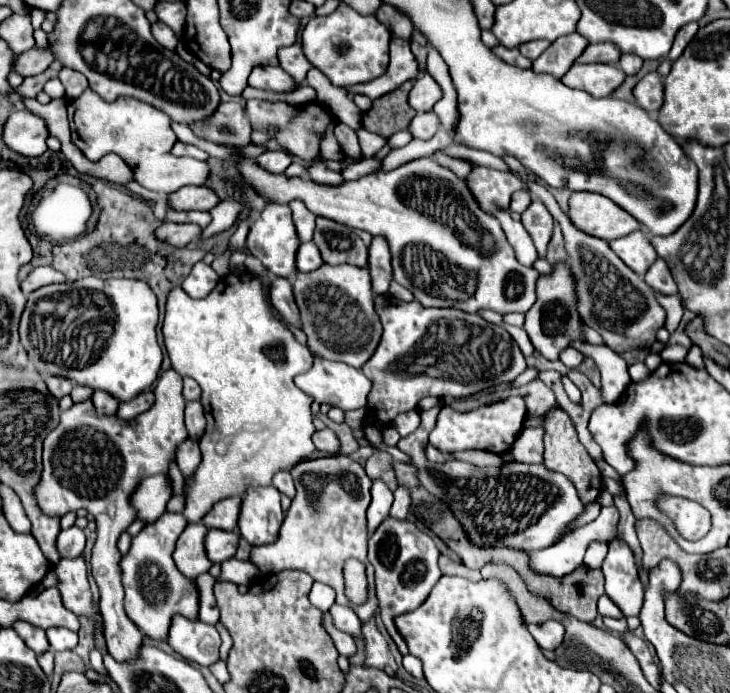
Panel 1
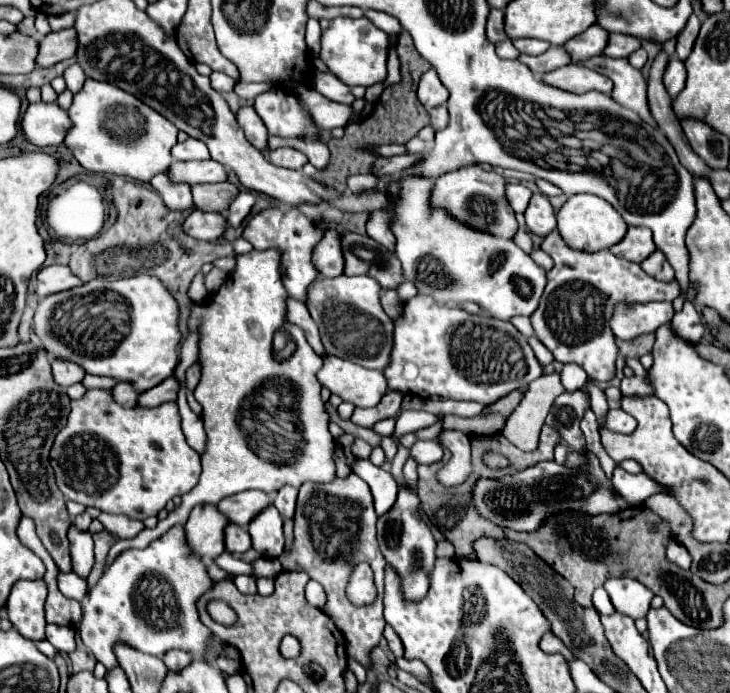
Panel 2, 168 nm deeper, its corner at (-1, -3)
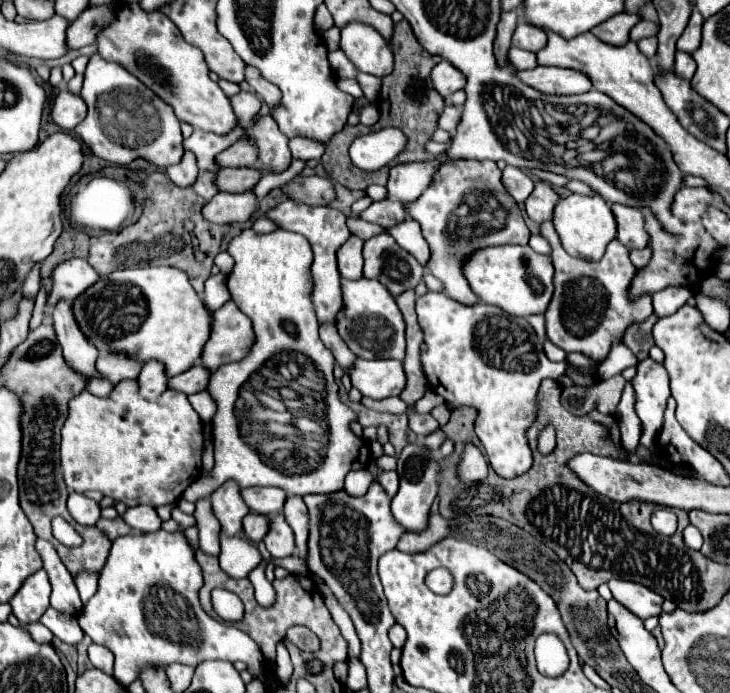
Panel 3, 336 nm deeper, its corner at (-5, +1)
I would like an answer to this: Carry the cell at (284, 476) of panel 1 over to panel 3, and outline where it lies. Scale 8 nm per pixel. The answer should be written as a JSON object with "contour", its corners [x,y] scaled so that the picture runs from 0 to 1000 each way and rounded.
{"contour":[[[393,716],[390,722],[390,750],[393,756],[401,762],[404,768],[404,791],[407,791],[407,802],[410,805],[418,805],[421,802],[421,750],[423,750],[423,742],[421,742],[421,730],[415,724],[412,716]]]}

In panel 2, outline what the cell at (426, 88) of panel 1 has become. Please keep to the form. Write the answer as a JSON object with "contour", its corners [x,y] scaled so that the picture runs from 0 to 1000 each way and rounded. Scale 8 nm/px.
{"contour":[[[590,98],[585,107],[577,110],[571,139],[574,139],[574,147],[577,147],[585,159],[590,159],[590,156],[596,156],[596,153],[610,150],[612,141],[615,141],[615,133],[612,133],[612,127],[607,127],[604,115],[599,113],[599,104]]]}

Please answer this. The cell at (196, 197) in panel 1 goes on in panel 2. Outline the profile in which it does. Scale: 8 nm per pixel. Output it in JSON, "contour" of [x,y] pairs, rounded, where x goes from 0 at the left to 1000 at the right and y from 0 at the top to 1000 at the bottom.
{"contour":[[[300,263],[300,266],[267,266],[264,268],[264,291],[273,303],[289,303],[289,306],[311,306],[322,283],[327,280],[327,271],[316,263]]]}

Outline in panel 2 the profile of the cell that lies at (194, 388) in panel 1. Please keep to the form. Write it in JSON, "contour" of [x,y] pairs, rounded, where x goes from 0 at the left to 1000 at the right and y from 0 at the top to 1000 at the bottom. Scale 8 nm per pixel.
{"contour":[[[267,522],[264,528],[259,528],[259,531],[256,531],[256,545],[253,545],[256,560],[259,560],[259,563],[267,563],[267,557],[270,557],[270,551],[273,551],[273,545],[275,545],[275,528]]]}

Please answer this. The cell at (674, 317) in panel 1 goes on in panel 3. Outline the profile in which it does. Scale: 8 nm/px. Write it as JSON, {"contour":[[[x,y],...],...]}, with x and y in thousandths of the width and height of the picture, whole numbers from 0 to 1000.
{"contour":[[[758,320],[741,323],[741,341],[749,343],[758,358],[755,375],[760,384],[760,421],[747,447],[749,488],[774,508],[796,508],[812,522],[826,525],[826,519],[832,519],[832,508],[853,488],[859,470],[892,456],[892,427],[875,427],[875,433],[864,433],[864,427],[859,427],[859,416],[875,390],[864,381],[862,361],[848,346],[834,349],[829,369],[821,378],[812,378],[777,367]]]}

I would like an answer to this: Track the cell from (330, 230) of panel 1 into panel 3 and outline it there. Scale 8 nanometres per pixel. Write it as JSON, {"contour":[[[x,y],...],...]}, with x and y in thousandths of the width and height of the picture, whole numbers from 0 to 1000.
{"contour":[[[530,335],[500,346],[497,398],[519,404],[538,427],[568,416],[579,398],[577,381],[558,367]]]}

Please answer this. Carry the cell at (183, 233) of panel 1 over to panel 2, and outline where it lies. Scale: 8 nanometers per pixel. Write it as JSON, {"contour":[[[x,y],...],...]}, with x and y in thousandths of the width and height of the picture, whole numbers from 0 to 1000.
{"contour":[[[267,303],[251,323],[251,332],[259,341],[273,346],[297,346],[311,329],[311,312],[305,306],[278,306]]]}

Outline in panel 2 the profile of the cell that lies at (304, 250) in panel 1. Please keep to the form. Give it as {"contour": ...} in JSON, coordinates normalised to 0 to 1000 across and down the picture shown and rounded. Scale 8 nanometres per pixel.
{"contour":[[[453,329],[445,335],[437,358],[432,358],[432,384],[445,401],[462,401],[470,395],[473,375],[467,361],[467,341],[470,335]]]}

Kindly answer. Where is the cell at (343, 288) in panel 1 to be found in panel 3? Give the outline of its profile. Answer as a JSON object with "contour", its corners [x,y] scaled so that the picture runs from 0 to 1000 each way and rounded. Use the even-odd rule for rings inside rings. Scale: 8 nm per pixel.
{"contour":[[[470,401],[470,444],[464,447],[459,465],[464,485],[478,499],[478,505],[492,517],[538,517],[552,519],[555,514],[555,465],[533,418],[516,404],[473,404]],[[486,468],[486,482],[484,482]]]}

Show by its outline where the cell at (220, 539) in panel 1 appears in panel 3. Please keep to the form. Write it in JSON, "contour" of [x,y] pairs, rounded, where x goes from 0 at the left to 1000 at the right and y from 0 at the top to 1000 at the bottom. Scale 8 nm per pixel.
{"contour":[[[341,739],[341,742],[333,747],[333,771],[336,771],[336,776],[341,776],[344,782],[349,782],[349,785],[358,782],[360,773],[366,771],[366,765],[368,765],[366,745]]]}

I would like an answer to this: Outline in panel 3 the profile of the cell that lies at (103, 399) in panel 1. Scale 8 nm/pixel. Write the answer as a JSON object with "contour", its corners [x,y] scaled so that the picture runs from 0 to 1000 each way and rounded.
{"contour":[[[212,519],[196,525],[188,551],[190,551],[190,571],[201,577],[212,577],[218,569],[229,563],[229,543],[223,537],[223,528]]]}

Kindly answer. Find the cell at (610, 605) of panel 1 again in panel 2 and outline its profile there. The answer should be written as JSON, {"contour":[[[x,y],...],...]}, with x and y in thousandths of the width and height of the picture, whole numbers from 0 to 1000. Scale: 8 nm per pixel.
{"contour":[[[818,848],[815,851],[815,857],[812,857],[812,874],[818,877],[821,886],[837,886],[842,880],[837,866],[834,866],[834,860],[832,860],[832,854],[829,854],[829,848]]]}

